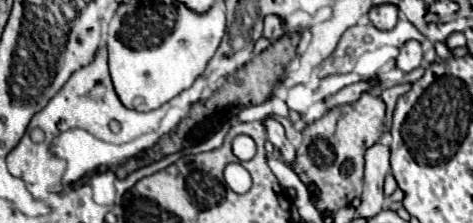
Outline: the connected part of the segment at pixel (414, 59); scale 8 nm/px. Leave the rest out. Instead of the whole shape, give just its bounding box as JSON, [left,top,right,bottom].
[397,41,423,73]

